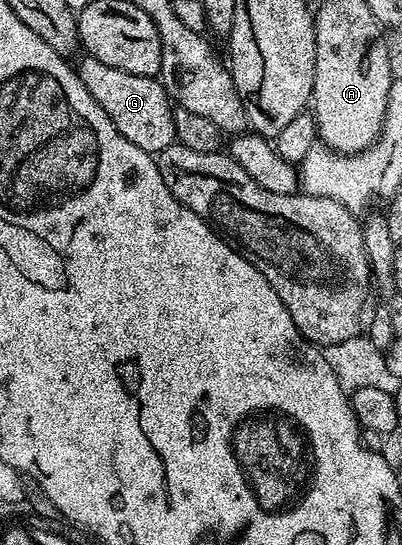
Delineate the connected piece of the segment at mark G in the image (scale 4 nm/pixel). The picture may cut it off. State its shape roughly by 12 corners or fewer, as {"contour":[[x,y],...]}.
{"contour":[[85,55],[76,70],[127,143],[156,155],[177,141],[157,77]]}

